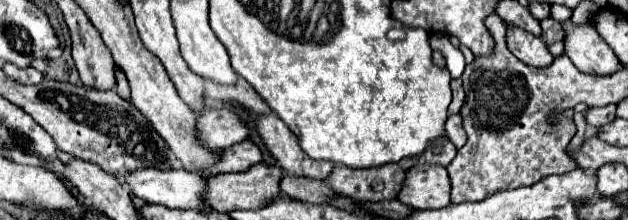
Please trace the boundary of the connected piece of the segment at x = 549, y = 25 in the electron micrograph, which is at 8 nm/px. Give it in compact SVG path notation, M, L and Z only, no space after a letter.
M546 18L540 22L542 24L542 40L546 44L554 44L554 42L562 42L564 38L564 30L562 30L562 24L552 20L552 18Z

